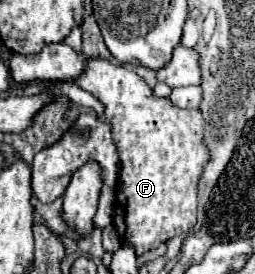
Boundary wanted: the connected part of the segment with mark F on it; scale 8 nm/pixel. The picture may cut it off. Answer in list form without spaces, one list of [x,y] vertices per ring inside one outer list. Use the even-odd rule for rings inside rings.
[[[92,57],[82,71],[82,77],[76,81],[78,87],[92,93],[106,105],[104,119],[112,127],[114,145],[120,155],[120,173],[118,173],[118,191],[116,191],[116,209],[114,209],[114,227],[120,239],[126,239],[134,245],[136,255],[156,249],[168,239],[190,233],[196,225],[196,191],[198,179],[204,163],[208,161],[208,147],[202,143],[204,121],[200,121],[198,109],[178,109],[170,99],[156,97],[152,89],[140,79],[134,71],[128,71],[120,65],[114,65],[102,57]]]

